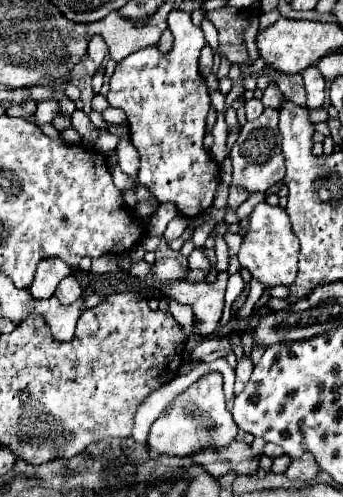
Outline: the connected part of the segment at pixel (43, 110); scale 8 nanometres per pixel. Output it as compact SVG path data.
M42 100L42 102L38 102L38 110L34 114L36 124L52 122L56 116L58 116L58 102L56 100Z

